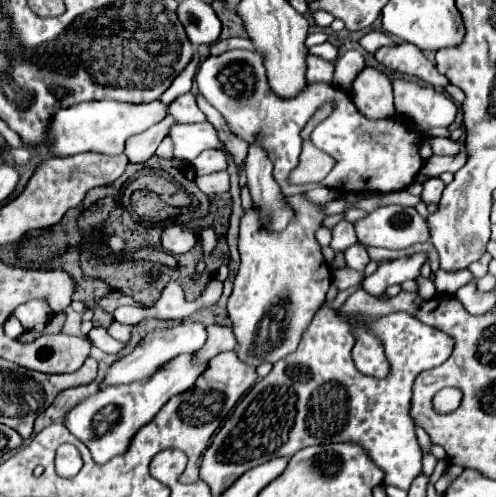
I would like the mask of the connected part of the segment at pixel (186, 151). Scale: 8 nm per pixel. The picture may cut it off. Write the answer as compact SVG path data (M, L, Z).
M210 122L202 124L176 124L168 134L174 142L174 156L192 162L204 150L224 150L216 128Z

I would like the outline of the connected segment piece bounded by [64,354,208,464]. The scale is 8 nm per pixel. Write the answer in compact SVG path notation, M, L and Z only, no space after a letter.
M194 354L176 356L174 360L164 364L150 380L140 380L128 386L110 386L86 398L66 414L64 426L88 446L96 464L106 464L114 456L120 456L128 450L128 444L132 442L132 436L140 430L140 426L148 424L172 396L192 388L206 366L206 362L196 362Z

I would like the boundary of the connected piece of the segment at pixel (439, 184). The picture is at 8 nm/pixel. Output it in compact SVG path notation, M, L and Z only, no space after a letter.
M430 178L424 182L424 192L422 192L422 200L426 204L432 204L432 202L440 202L440 196L444 192L446 184L440 180L440 178Z

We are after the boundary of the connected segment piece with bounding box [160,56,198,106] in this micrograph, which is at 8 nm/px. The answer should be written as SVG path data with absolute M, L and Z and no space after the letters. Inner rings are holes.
M194 56L194 60L180 72L180 76L176 76L176 80L172 82L172 86L162 94L160 102L168 104L176 98L176 96L182 96L184 92L190 92L192 90L192 80L194 80L194 74L198 70L198 56Z

